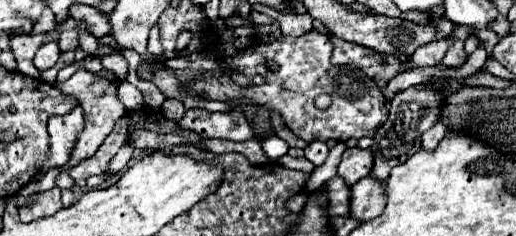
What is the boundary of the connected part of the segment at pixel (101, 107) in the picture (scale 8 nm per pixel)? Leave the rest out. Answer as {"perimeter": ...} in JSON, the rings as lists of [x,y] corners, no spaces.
{"perimeter":[[[79,69],[79,71],[77,71],[69,81],[65,81],[65,83],[55,83],[55,87],[61,89],[63,93],[73,95],[75,99],[79,99],[79,103],[81,103],[81,107],[83,107],[83,111],[85,111],[85,129],[77,135],[77,143],[75,143],[75,147],[73,147],[73,151],[71,151],[71,159],[67,161],[67,165],[61,167],[61,171],[59,171],[57,179],[55,179],[55,183],[57,183],[59,189],[71,189],[71,187],[75,185],[75,181],[67,175],[67,167],[73,167],[75,163],[85,161],[85,159],[89,159],[91,155],[95,155],[95,151],[99,149],[99,145],[103,143],[103,139],[113,131],[117,119],[125,115],[125,107],[123,107],[123,103],[117,99],[117,85],[115,85],[115,83],[97,79],[95,73],[89,73],[89,71],[85,71],[85,69]]]}

